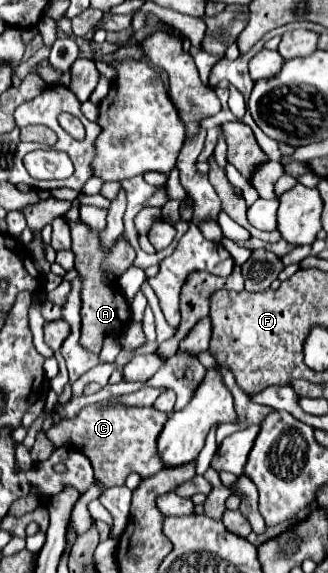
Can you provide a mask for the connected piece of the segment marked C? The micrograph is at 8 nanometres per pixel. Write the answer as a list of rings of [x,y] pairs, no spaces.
[[[94,403],[84,407],[76,417],[64,419],[46,431],[46,437],[54,447],[70,445],[82,451],[94,469],[94,479],[100,489],[124,485],[130,473],[138,473],[142,479],[156,475],[164,465],[158,453],[152,453],[156,439],[166,423],[168,415],[154,407],[128,407],[122,403]]]

